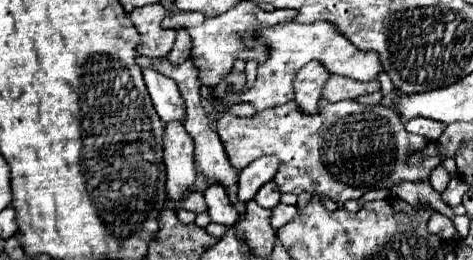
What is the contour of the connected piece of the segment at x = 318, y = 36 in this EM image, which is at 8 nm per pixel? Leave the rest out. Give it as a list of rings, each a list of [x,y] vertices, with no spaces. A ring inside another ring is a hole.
[[[287,22],[287,24],[277,24],[271,28],[265,28],[259,34],[265,38],[265,42],[271,50],[271,58],[257,68],[257,80],[255,80],[253,88],[245,88],[245,74],[243,72],[231,70],[229,76],[219,86],[213,88],[215,98],[223,100],[225,104],[251,102],[261,112],[265,108],[273,108],[273,106],[294,100],[293,78],[299,72],[299,68],[303,68],[311,60],[323,62],[333,74],[349,76],[349,78],[361,80],[361,82],[367,82],[371,78],[379,78],[379,74],[383,72],[379,56],[375,52],[361,52],[355,46],[351,46],[351,42],[347,42],[347,38],[331,22],[311,22],[311,24]],[[227,84],[233,84],[233,88],[235,88],[235,94],[231,94],[229,98],[225,98]]]

